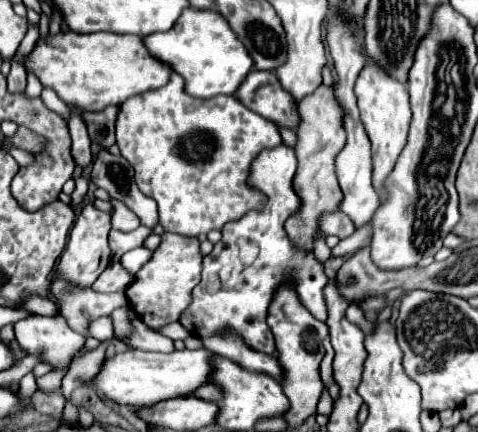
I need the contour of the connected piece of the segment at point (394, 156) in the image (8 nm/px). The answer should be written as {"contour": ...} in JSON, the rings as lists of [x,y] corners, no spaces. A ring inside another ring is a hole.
{"contour":[[[372,61],[364,65],[364,71],[360,73],[354,93],[358,97],[358,109],[360,109],[360,119],[366,127],[366,133],[372,141],[372,159],[374,159],[374,173],[372,173],[372,183],[374,189],[380,197],[380,203],[386,201],[386,189],[384,181],[392,173],[402,149],[408,143],[408,131],[410,131],[410,121],[412,121],[412,111],[410,111],[410,97],[408,89],[392,79],[390,75],[384,75],[380,67],[376,67]]]}

